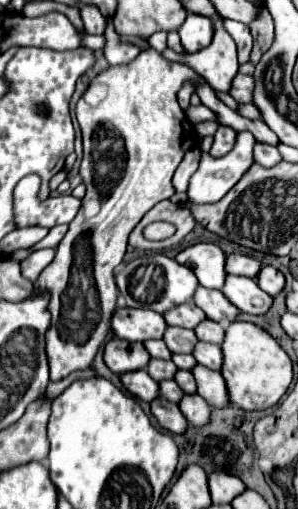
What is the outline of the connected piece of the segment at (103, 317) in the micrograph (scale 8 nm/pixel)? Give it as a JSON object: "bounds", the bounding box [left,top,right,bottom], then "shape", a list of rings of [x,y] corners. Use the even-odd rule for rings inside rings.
{"bounds":[35,48,279,382],"shape":[[[153,48],[143,50],[129,64],[109,66],[93,78],[75,108],[83,132],[83,162],[79,174],[87,194],[65,238],[59,242],[53,262],[35,282],[37,294],[49,294],[47,308],[51,312],[51,326],[45,334],[45,352],[51,382],[91,366],[107,336],[115,310],[117,286],[113,270],[125,256],[129,232],[151,206],[173,196],[173,172],[183,160],[185,150],[197,146],[195,130],[191,130],[185,112],[177,104],[177,92],[187,80],[195,82],[201,102],[217,114],[221,126],[229,126],[235,132],[247,130],[261,144],[279,146],[279,138],[263,120],[239,116],[217,98],[203,77],[183,64],[165,60]]]}

